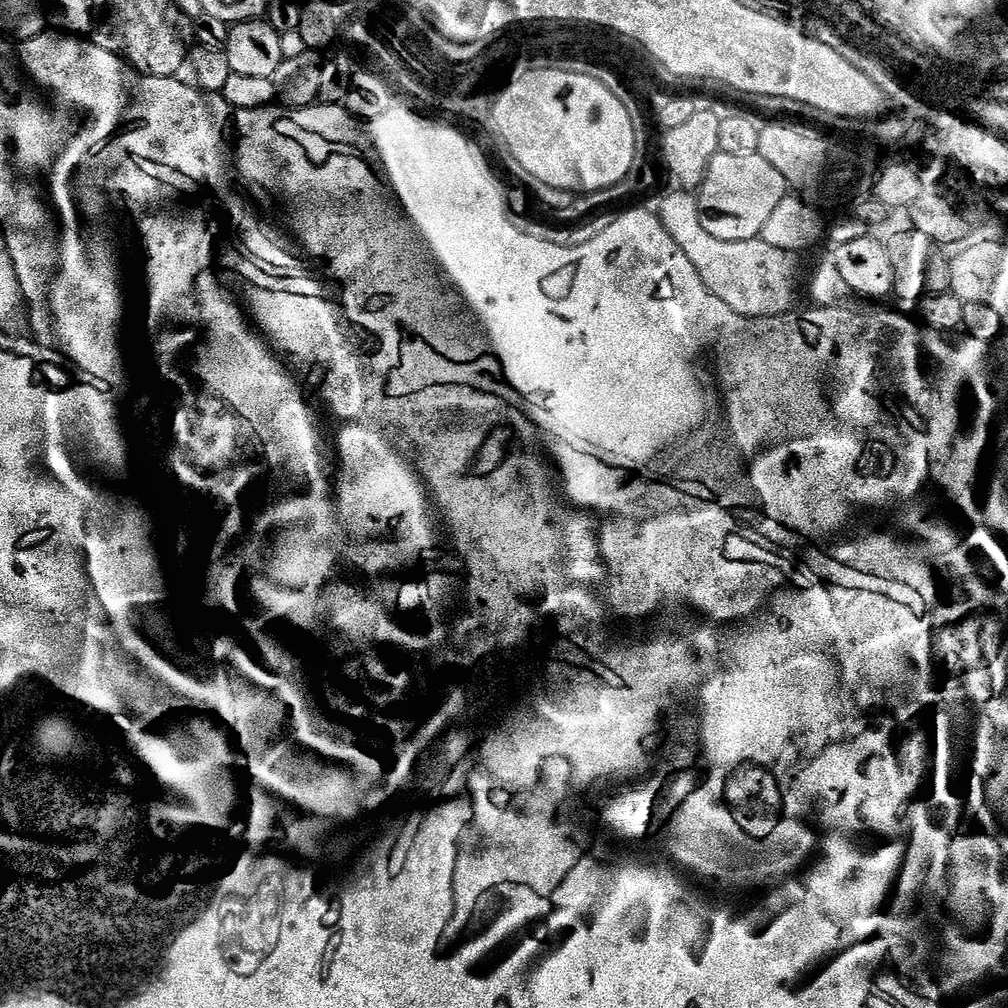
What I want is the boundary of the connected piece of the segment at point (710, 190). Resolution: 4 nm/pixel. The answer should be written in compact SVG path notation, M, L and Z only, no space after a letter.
M719 151L710 162L708 173L700 183L698 191L695 193L696 209L698 218L702 222L702 227L714 238L722 238L726 242L738 242L739 240L754 240L759 237L762 226L766 224L766 217L774 206L786 195L786 181L774 166L761 156L759 152L754 154L726 154Z

